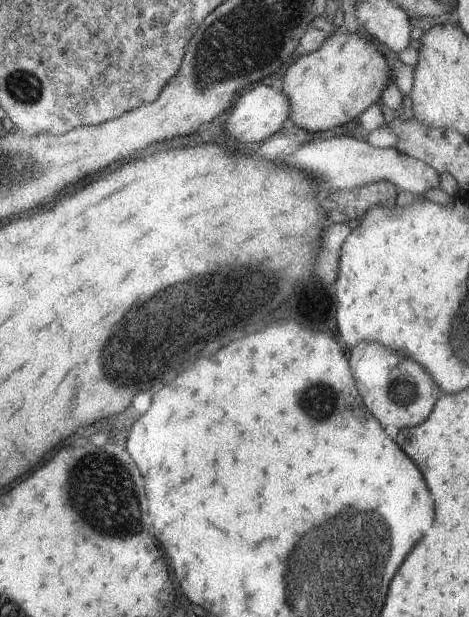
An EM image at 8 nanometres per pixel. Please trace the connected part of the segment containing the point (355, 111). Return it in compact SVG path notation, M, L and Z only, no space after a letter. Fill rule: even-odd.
M345 30L332 33L320 49L297 57L288 69L282 70L281 73L283 82L280 91L284 92L289 101L288 118L293 121L294 126L314 133L322 133L356 119L372 104L378 104L382 90L392 80L396 80L391 74L386 57L376 44Z

